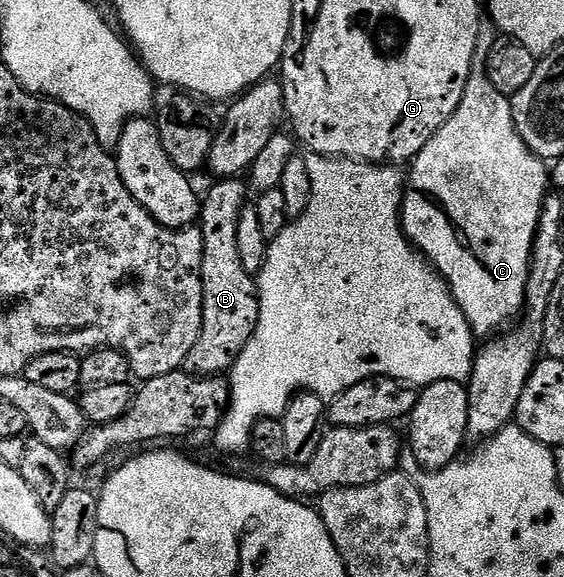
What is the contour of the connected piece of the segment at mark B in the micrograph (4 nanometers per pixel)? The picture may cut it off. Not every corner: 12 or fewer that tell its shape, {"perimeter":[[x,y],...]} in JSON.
{"perimeter":[[237,177],[201,197],[203,327],[184,372],[225,375],[259,323]]}

